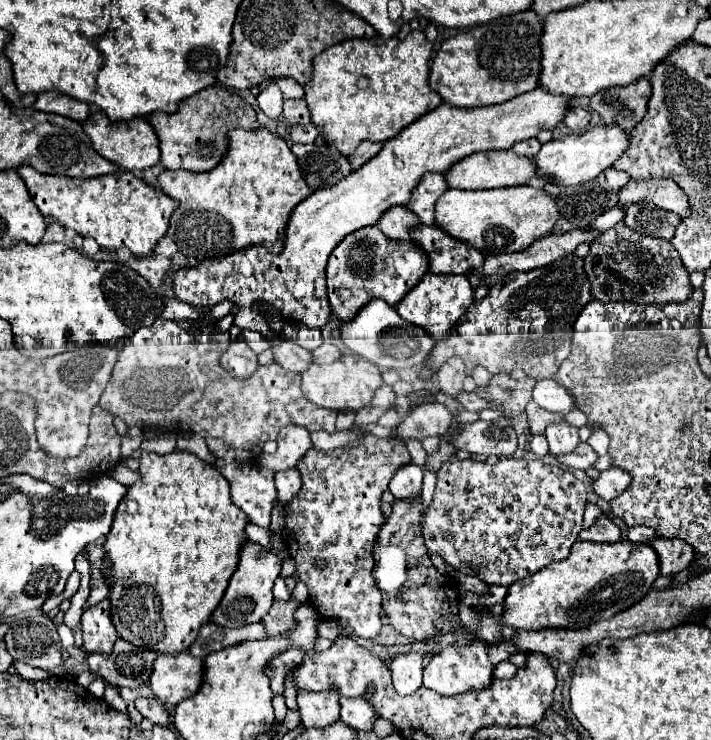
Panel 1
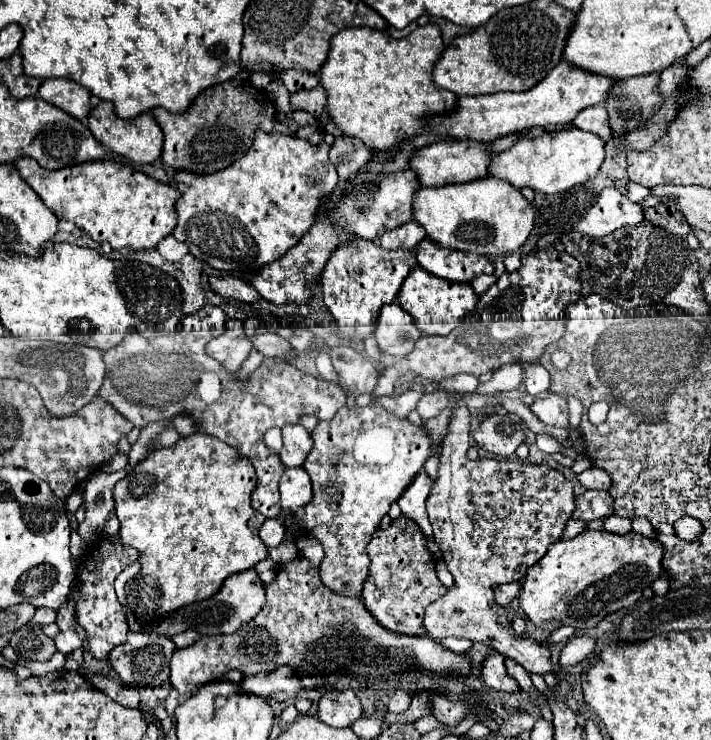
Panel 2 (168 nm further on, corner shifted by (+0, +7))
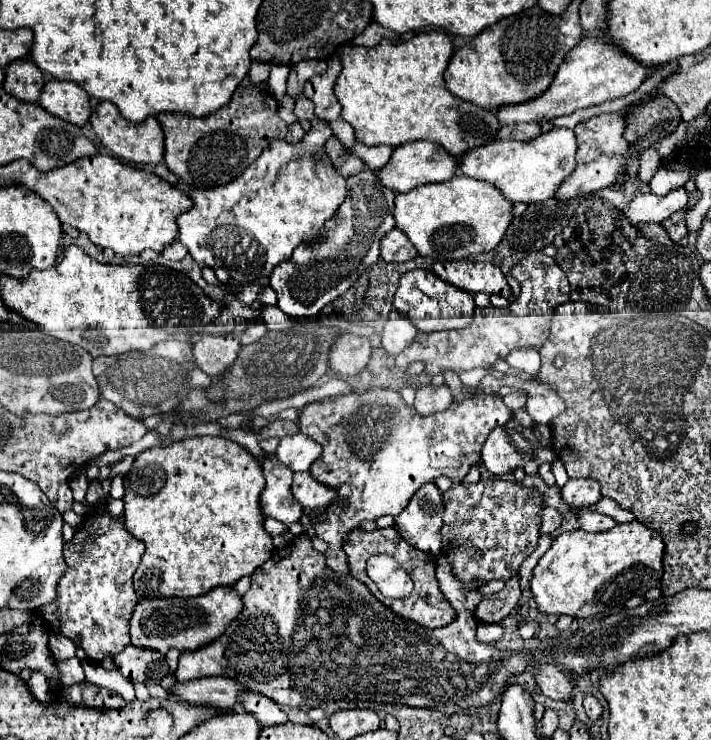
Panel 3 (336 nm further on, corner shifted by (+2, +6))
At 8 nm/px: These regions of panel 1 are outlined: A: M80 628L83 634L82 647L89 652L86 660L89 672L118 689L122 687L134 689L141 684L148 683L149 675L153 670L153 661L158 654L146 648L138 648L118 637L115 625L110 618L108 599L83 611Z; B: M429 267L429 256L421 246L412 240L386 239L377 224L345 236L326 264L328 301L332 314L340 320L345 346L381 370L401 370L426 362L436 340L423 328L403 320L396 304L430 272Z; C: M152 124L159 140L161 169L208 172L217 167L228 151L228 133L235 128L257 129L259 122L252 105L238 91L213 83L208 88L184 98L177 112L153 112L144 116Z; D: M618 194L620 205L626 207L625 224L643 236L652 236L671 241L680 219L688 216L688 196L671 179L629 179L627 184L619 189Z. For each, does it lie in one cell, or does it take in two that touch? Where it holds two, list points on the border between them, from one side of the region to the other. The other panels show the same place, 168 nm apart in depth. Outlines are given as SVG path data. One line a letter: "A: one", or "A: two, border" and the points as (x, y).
A: two, border (118, 637), (111, 650), (107, 653), (89, 653)
B: two, border (395, 307), (383, 299), (371, 298), (350, 319), (340, 321)
C: one
D: two, border (625, 206), (633, 202), (652, 202), (665, 210), (671, 211), (679, 219)

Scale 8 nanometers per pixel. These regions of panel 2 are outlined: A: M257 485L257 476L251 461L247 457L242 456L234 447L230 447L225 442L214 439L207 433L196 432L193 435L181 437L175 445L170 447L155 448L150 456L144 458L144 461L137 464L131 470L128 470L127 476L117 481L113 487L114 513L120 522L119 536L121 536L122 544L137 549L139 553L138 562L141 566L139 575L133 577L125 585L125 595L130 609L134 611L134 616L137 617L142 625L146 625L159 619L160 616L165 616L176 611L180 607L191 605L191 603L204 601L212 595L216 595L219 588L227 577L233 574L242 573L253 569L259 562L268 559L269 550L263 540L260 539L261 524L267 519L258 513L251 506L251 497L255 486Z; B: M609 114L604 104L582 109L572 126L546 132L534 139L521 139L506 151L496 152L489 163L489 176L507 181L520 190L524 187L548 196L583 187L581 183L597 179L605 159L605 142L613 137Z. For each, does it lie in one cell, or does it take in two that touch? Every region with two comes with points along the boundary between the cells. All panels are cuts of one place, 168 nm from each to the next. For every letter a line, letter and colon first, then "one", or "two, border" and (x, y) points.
A: one
B: two, border (572, 126), (592, 131), (604, 142)

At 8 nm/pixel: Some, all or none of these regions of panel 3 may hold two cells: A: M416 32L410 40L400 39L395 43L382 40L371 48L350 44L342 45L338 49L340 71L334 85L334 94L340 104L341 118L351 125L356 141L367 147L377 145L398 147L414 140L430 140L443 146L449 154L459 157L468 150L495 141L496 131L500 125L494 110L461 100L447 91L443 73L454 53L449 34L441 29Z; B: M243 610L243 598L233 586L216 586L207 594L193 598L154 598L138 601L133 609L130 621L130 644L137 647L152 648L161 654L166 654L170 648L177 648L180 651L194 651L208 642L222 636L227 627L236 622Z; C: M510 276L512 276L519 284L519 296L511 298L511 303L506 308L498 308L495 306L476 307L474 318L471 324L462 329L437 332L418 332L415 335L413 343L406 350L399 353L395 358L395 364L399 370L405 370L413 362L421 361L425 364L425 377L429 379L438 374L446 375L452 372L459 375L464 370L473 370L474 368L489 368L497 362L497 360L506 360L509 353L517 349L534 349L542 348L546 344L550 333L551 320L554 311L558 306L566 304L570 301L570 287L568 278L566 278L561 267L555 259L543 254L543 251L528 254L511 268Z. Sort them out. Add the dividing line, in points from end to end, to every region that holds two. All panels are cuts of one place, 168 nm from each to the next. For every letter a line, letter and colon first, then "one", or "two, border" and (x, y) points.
A: one
B: one
C: one

